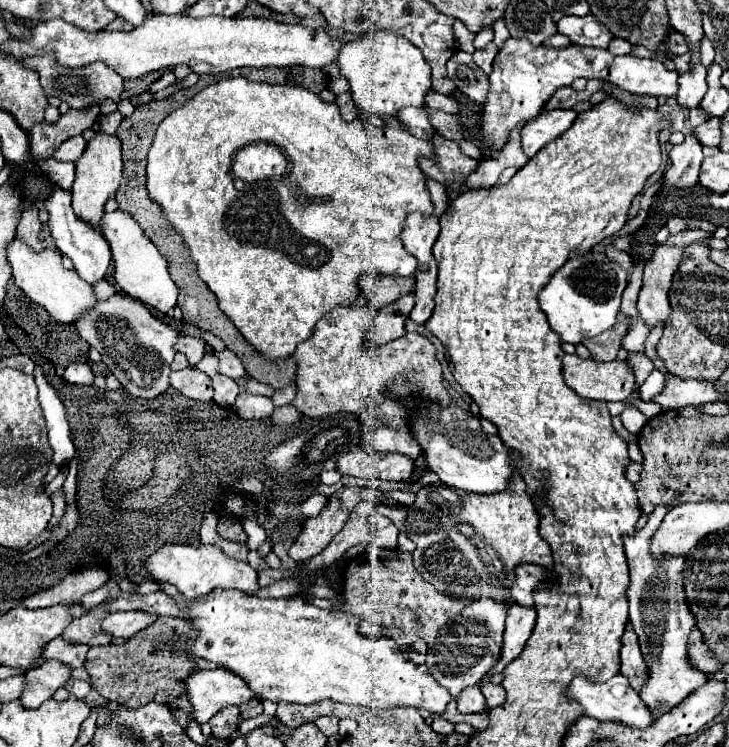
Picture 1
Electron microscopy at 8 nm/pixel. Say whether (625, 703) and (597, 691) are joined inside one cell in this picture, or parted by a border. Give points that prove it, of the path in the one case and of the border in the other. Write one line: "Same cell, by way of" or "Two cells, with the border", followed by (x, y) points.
Same cell, by way of (618, 702)

